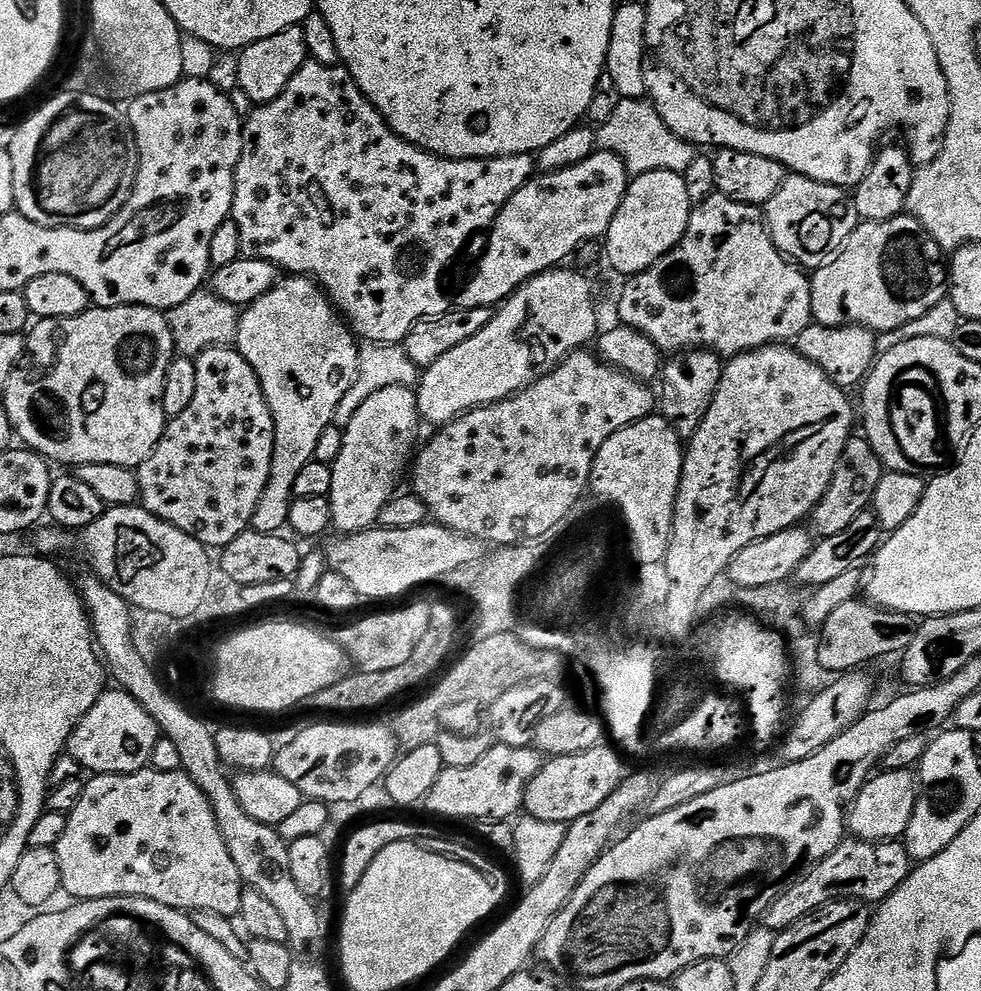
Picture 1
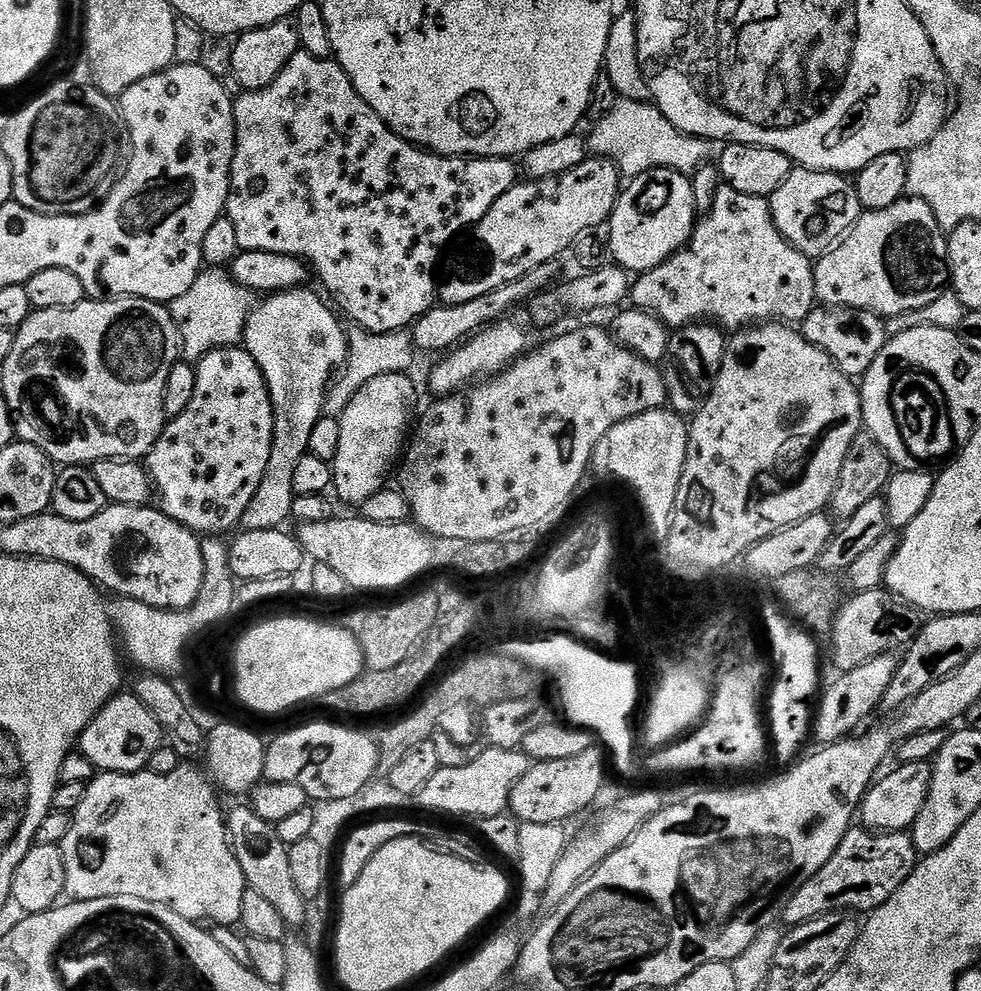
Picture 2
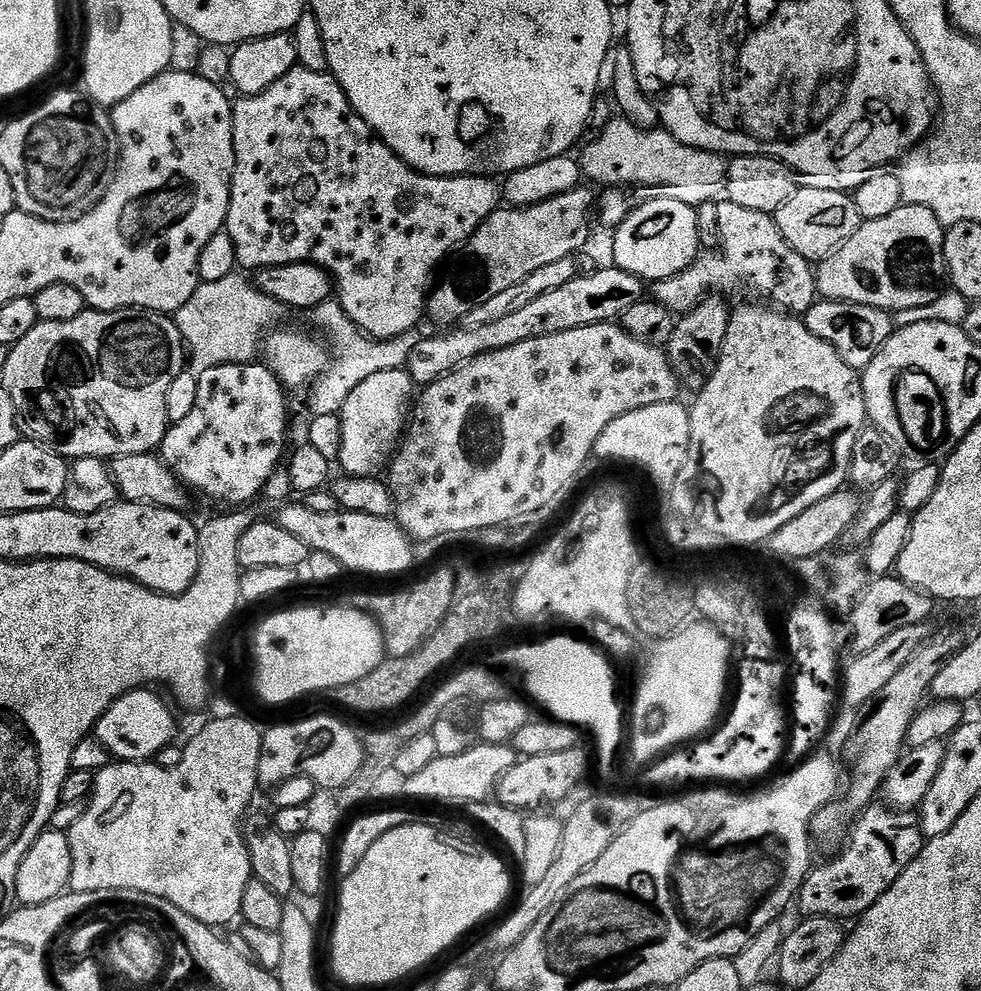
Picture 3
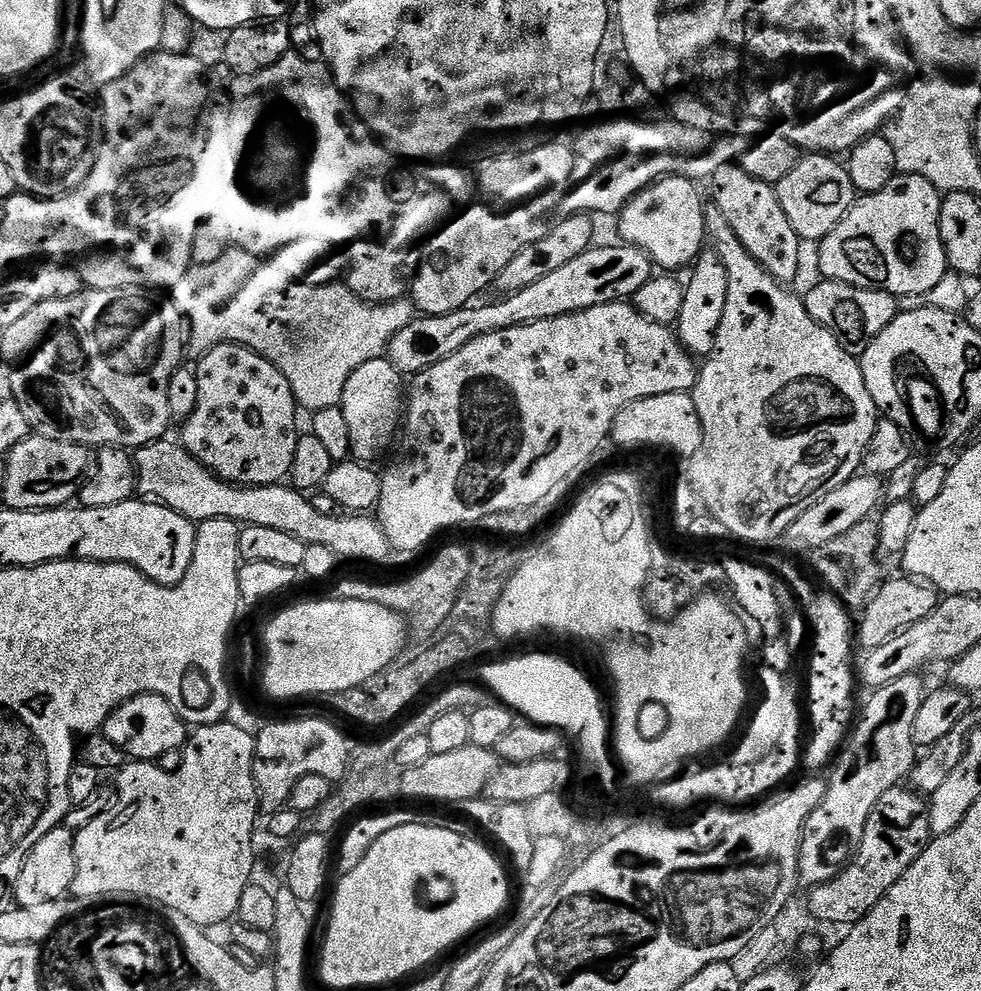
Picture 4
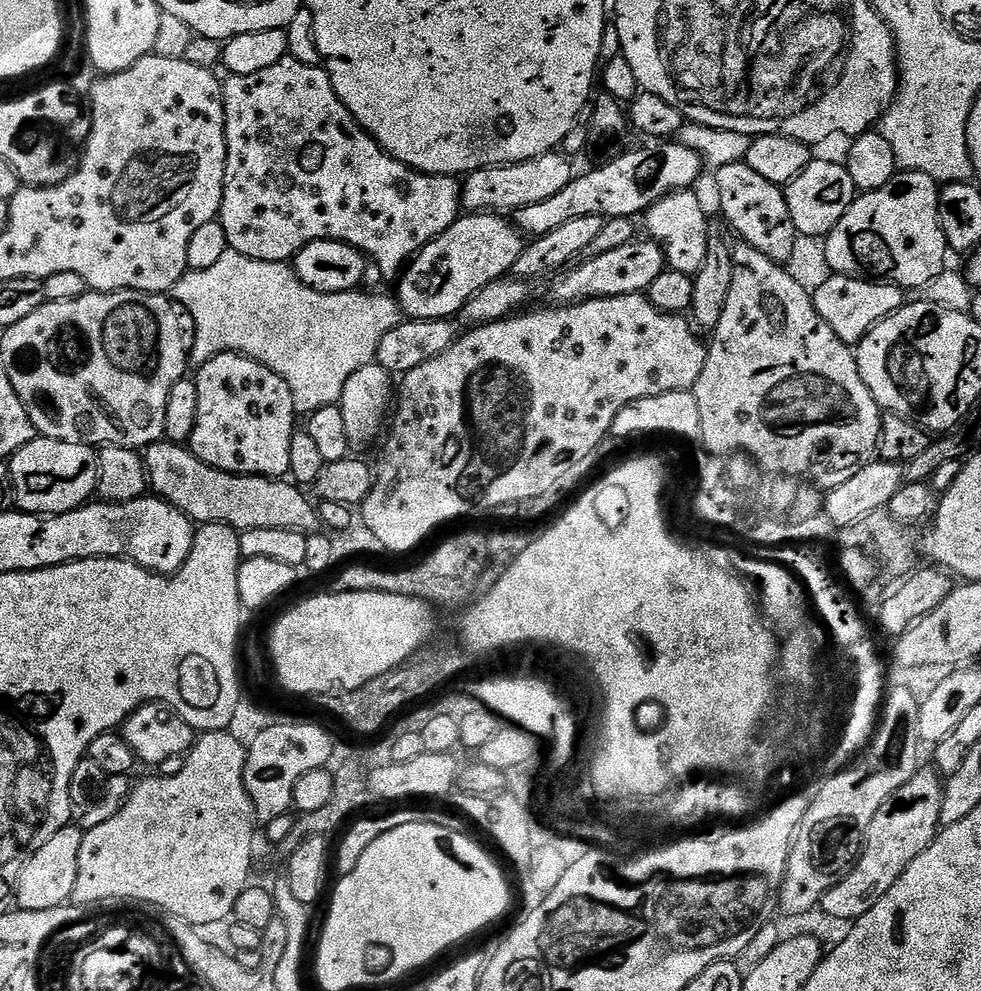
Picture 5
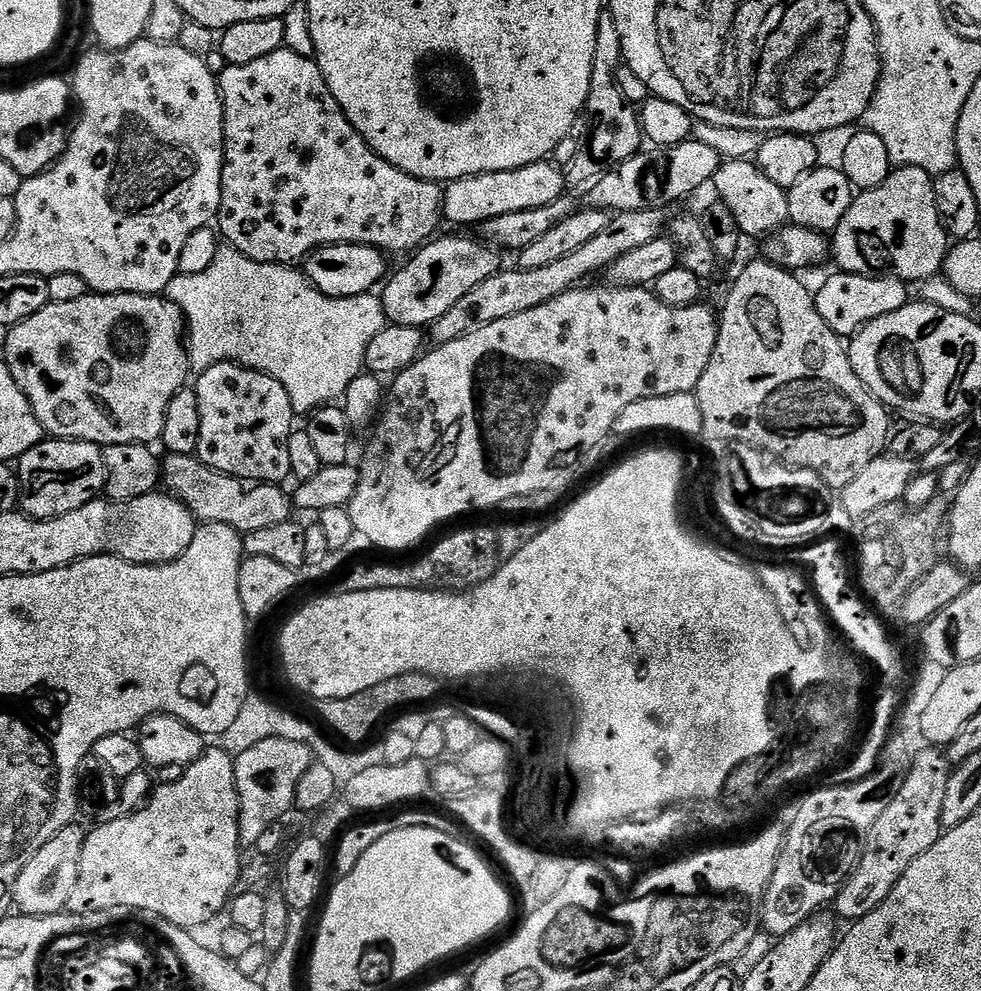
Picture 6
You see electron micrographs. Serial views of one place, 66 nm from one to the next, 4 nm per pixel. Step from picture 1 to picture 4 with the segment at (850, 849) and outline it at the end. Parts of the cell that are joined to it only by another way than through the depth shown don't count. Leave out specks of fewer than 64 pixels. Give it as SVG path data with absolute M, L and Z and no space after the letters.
M897 786L886 790L886 794L882 794L878 806L874 806L874 810L866 822L866 830L862 834L860 847L854 853L854 859L830 882L817 884L809 891L812 893L808 896L808 904L806 903L807 911L811 915L813 912L824 924L851 926L862 918L866 918L866 914L870 914L870 910L874 910L874 906L878 906L878 902L891 890L894 882L898 882L898 878L902 878L908 869L923 857L929 847L933 835L928 817L928 806L929 801L911 787Z

